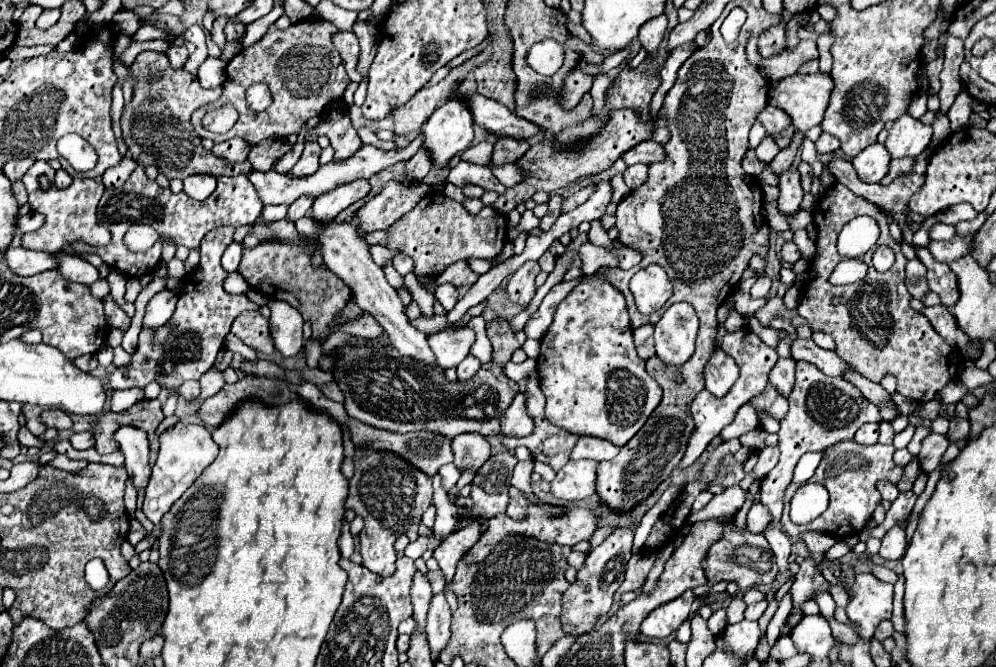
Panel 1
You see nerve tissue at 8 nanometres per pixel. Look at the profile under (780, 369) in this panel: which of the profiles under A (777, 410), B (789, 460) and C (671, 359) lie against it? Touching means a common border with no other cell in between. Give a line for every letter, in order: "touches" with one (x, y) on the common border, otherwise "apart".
A: touches (778, 391)
B: touches (794, 381)
C: apart

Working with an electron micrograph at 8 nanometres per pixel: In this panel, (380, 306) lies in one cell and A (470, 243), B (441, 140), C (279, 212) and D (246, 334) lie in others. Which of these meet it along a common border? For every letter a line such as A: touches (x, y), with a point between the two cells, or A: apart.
A: touches (359, 235)
B: apart
C: apart
D: apart

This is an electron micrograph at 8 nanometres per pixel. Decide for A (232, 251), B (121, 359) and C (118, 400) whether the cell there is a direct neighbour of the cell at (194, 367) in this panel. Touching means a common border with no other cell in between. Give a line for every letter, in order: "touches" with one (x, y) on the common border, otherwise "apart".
A: touches (221, 258)
B: touches (128, 365)
C: touches (127, 388)

